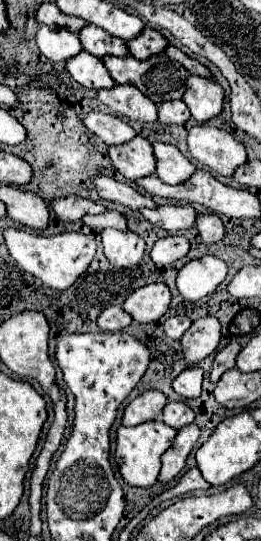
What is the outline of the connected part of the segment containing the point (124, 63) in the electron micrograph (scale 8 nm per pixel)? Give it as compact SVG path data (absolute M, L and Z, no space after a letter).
M158 53L158 55L152 55L144 61L138 61L134 59L132 55L126 55L126 57L112 57L112 55L106 55L104 59L104 65L108 69L108 73L112 75L112 79L116 83L130 83L134 87L138 87L146 97L150 97L156 105L164 103L164 101L174 101L174 99L182 99L182 93L186 91L186 79L188 79L188 71L168 59L164 53Z

